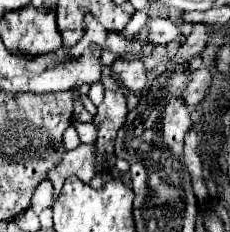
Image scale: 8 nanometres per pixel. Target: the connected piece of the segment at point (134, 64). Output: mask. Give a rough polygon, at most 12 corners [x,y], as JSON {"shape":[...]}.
{"shape":[[117,58],[111,70],[131,92],[147,86],[139,58]]}

